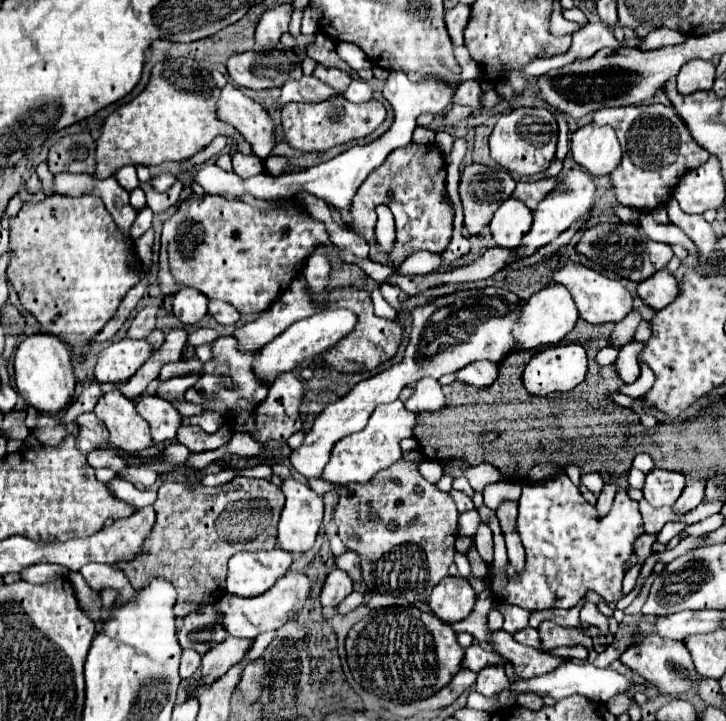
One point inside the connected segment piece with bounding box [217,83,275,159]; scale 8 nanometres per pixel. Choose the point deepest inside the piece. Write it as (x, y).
(233, 107)

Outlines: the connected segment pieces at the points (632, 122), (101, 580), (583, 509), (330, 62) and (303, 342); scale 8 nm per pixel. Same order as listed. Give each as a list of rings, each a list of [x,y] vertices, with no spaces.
[[[651,103],[651,105],[629,105],[629,107],[603,107],[591,113],[595,125],[611,125],[623,147],[623,161],[611,173],[613,187],[617,189],[617,201],[621,205],[651,211],[663,205],[673,193],[677,181],[691,169],[703,165],[709,153],[699,147],[683,119],[675,109]]]
[[[89,563],[85,567],[81,567],[81,575],[87,581],[87,585],[101,593],[103,589],[113,589],[117,593],[115,603],[125,603],[135,599],[137,591],[131,587],[129,579],[125,573],[121,573],[121,569],[113,567],[113,565],[97,565],[97,563]]]
[[[559,473],[551,477],[545,483],[537,485],[525,485],[521,499],[519,499],[519,517],[517,517],[517,531],[521,535],[523,547],[525,547],[525,569],[521,575],[517,575],[513,569],[507,569],[509,585],[497,593],[497,597],[505,603],[519,605],[529,611],[537,609],[571,609],[577,605],[577,601],[587,593],[595,591],[607,601],[621,599],[621,581],[623,581],[623,565],[633,553],[633,541],[643,533],[643,521],[637,507],[637,501],[629,499],[627,491],[621,489],[615,495],[615,503],[605,519],[597,519],[595,507],[591,507],[579,489],[571,483],[571,479],[565,473]]]
[[[317,35],[315,41],[307,45],[307,55],[313,57],[323,67],[337,67],[337,69],[343,69],[343,71],[347,71],[347,73],[353,75],[353,69],[337,57],[337,53],[335,53],[335,41],[329,39],[329,37],[325,37],[325,35]]]
[[[323,309],[313,317],[293,323],[285,333],[281,333],[281,337],[277,337],[277,341],[271,341],[263,349],[259,349],[257,359],[253,361],[253,369],[261,381],[273,383],[277,373],[295,369],[299,363],[323,355],[325,351],[335,347],[343,337],[347,337],[355,329],[355,325],[357,325],[357,315],[351,309]]]

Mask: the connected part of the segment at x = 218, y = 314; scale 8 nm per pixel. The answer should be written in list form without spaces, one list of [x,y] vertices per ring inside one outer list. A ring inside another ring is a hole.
[[[209,301],[209,313],[221,325],[235,325],[239,321],[237,309],[233,309],[233,305],[223,303],[223,301]]]

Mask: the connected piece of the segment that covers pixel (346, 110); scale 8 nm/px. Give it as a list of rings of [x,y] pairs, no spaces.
[[[335,95],[321,103],[287,103],[281,109],[281,127],[285,141],[299,151],[327,151],[335,145],[365,137],[373,133],[385,119],[385,107],[371,99],[365,103],[351,103]]]

